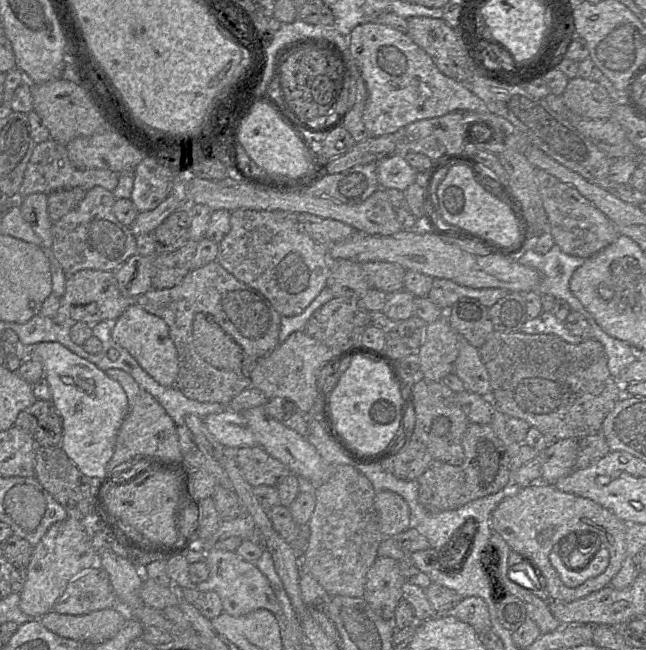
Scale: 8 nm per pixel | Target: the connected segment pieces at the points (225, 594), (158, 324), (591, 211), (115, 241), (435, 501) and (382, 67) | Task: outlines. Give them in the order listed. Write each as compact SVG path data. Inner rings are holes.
M219 549L207 550L205 562L209 567L209 576L194 587L200 591L215 591L221 599L224 612L232 616L242 616L257 609L267 609L273 614L280 610L268 579L254 563L243 560L235 551Z
M134 303L112 323L111 336L155 381L165 387L175 386L179 370L178 355L169 328L163 319Z
M536 168L535 176L550 224L550 233L564 253L588 259L617 239L617 226L577 189L542 169Z
M95 186L86 192L76 208L52 223L51 250L67 276L84 269L115 271L128 258L137 254L136 236L130 227L119 222L113 213L115 200L113 192L101 186Z
M470 423L462 437L464 462L453 466L433 461L417 479L421 505L430 513L454 510L470 501L499 492L514 481L509 449L500 441L490 424Z
M366 21L356 26L348 36L348 49L368 91L363 122L369 136L392 134L415 121L453 111L474 112L483 108L481 99L465 83L444 75L407 33Z

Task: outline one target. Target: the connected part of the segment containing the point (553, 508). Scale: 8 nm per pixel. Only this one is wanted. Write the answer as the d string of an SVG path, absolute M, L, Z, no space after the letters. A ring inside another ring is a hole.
M536 482L514 489L494 509L490 524L493 533L497 533L511 551L525 558L540 574L546 592L555 601L570 603L607 587L627 556L628 524L600 504L560 491L553 484ZM548 529L553 531L552 535L541 540L541 533ZM574 547L590 558L582 571L574 571L564 564L564 558Z

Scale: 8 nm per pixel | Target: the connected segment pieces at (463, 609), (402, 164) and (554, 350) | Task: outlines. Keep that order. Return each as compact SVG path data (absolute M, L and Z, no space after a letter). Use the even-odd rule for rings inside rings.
M480 597L463 598L455 607L436 612L432 618L455 617L467 623L479 634L491 631L488 606Z
M393 153L376 162L376 173L380 188L404 191L415 182L417 171L406 162L403 154Z
M494 331L478 349L491 384L490 399L507 417L526 421L553 443L562 439L581 439L601 431L603 421L624 395L624 388L611 376L602 344L594 339L570 344L554 334L525 334L521 331Z

